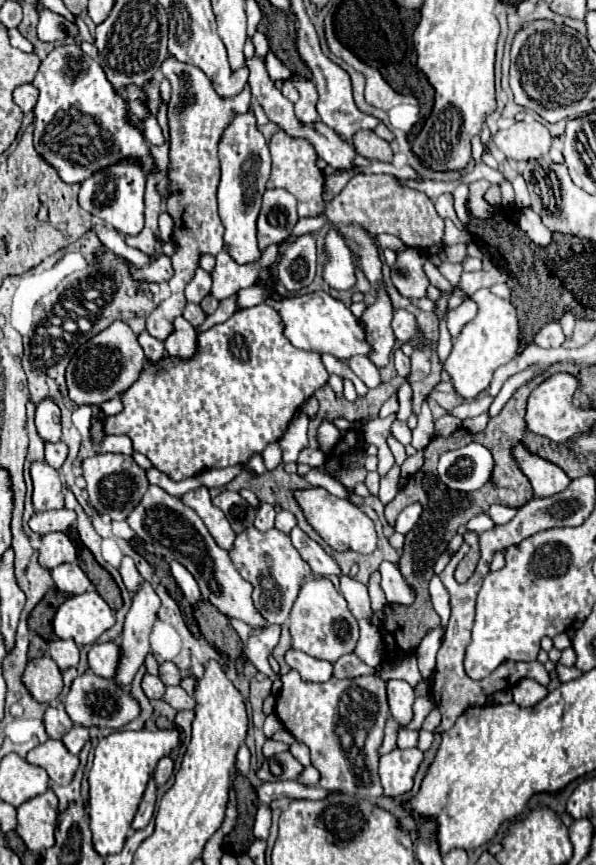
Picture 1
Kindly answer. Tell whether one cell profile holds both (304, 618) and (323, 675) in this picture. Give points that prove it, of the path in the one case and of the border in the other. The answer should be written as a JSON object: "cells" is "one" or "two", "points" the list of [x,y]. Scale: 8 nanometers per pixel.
{"cells":"two","points":[[292,646],[294,647],[294,650],[303,651],[303,653],[311,655],[311,657],[322,659],[333,664]]}

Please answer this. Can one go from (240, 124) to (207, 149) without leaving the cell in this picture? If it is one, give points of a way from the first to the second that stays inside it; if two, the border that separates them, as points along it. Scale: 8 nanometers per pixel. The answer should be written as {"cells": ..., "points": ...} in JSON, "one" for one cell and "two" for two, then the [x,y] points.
{"cells":"two","points":[[219,159],[218,144],[227,123],[236,114],[247,113],[249,109],[253,108]]}

